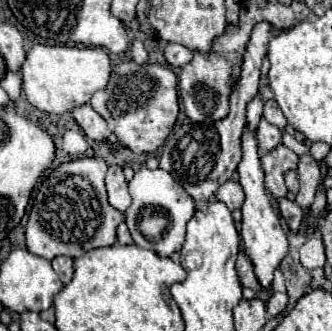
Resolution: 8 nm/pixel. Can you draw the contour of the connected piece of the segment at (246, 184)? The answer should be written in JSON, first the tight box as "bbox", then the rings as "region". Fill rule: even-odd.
{"bbox":[238,129,288,289],"region":[[[244,129],[244,135],[242,135],[242,151],[244,151],[244,157],[238,165],[238,173],[240,173],[240,185],[244,189],[246,201],[242,205],[240,235],[244,239],[244,253],[250,257],[250,261],[254,265],[254,273],[256,273],[262,289],[268,289],[272,285],[274,271],[280,267],[280,261],[288,253],[288,239],[286,239],[286,233],[282,231],[280,217],[270,203],[268,191],[264,189],[264,173],[262,173],[262,167],[260,167],[256,137],[248,129]]]}

